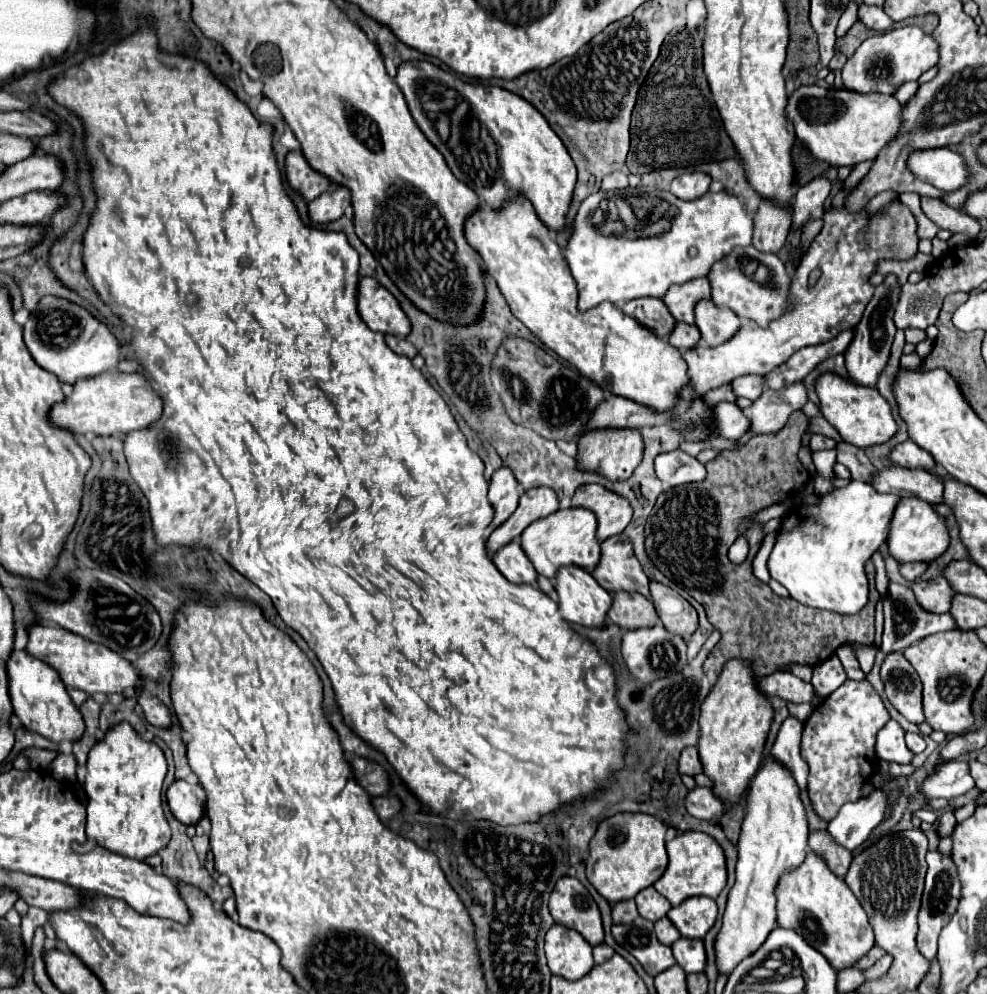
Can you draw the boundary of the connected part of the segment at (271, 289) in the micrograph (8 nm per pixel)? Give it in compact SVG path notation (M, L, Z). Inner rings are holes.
M146 25L140 27L138 33L134 33L132 37L124 39L118 45L108 47L108 51L102 57L90 57L86 59L82 65L78 67L70 67L58 81L54 81L50 85L50 95L64 107L76 111L82 121L86 123L86 143L88 143L88 155L92 159L92 177L94 177L94 187L98 193L98 205L96 211L92 215L90 227L86 231L84 237L84 267L86 267L86 275L92 279L94 289L100 293L100 297L112 307L112 311L130 327L138 329L138 333L132 337L132 345L128 347L128 359L138 359L144 365L144 375L148 379L152 379L158 385L158 391L164 399L164 413L162 417L152 423L146 429L140 431L132 431L126 435L124 441L124 453L130 465L130 475L132 479L138 483L138 487L142 489L144 497L148 499L150 505L150 517L152 517L152 531L154 531L154 539L158 547L168 547L168 545L176 545L182 547L186 551L198 551L198 549L208 549L210 553L220 555L228 565L232 565L232 569L236 569L238 573L242 573L248 581L252 581L258 589L262 589L274 603L278 615L282 617L282 621L292 627L296 633L300 633L300 637L308 643L308 647L316 653L318 661L322 663L324 671L328 673L330 681L332 681L332 689L334 689L334 697L336 703L340 707L342 719L344 723L352 729L352 733L356 733L364 743L368 743L370 747L378 749L380 753L386 755L388 763L392 765L392 769L396 771L396 775L408 785L408 791L418 799L422 813L440 813L446 811L446 801L452 801L452 807L448 809L446 817L450 819L484 819L484 821L492 821L496 825L520 825L520 823L538 823L540 817L546 817L550 813L556 813L558 809L562 809L568 803L574 803L576 799L582 797L590 797L596 791L604 789L612 775L616 775L620 769L624 769L624 753L626 753L626 735L628 735L628 721L626 715L622 713L622 709L618 707L616 701L616 675L614 675L614 667L610 663L606 663L606 659L600 655L600 651L596 649L596 645L592 641L588 641L586 637L578 635L560 615L558 603L554 603L546 593L542 593L538 587L528 585L528 583L510 583L492 563L492 559L488 557L486 551L486 541L484 541L484 531L488 529L488 525L492 523L494 517L494 509L488 501L488 481L484 479L484 463L480 461L480 457L476 453L470 451L470 447L466 445L466 437L462 435L462 431L458 429L450 407L446 405L446 401L442 399L442 395L428 383L428 379L422 375L420 369L416 369L412 365L412 361L408 357L400 357L396 355L384 341L382 333L376 333L372 329L368 329L368 325L364 325L364 321L358 315L356 309L356 287L358 287L358 253L348 245L348 239L344 233L336 233L336 231L320 231L320 229L310 229L306 227L300 217L298 211L294 207L294 203L290 201L290 197L286 195L286 189L282 185L280 179L280 171L276 165L276 157L272 151L272 125L258 121L250 109L236 99L236 95L224 87L202 61L194 61L188 57L180 57L180 55L166 55L162 51L158 51L158 39L154 35L152 29L148 29ZM348 499L352 503L352 513L346 517L338 517L336 509L340 505L340 501Z

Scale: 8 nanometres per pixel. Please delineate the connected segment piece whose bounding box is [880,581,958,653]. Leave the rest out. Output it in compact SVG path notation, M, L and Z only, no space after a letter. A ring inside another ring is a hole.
M892 581L888 583L888 595L884 599L884 617L886 617L886 623L884 623L884 635L882 635L882 647L880 649L886 651L886 653L902 651L902 649L918 643L920 639L924 639L928 635L934 635L934 633L958 629L958 625L956 625L956 621L950 613L936 615L936 613L928 613L928 611L920 609L920 603L916 601L916 597L912 593L912 587L892 583Z

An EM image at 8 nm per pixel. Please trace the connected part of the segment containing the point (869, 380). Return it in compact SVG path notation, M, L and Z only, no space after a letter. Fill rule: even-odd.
M886 275L886 281L876 287L876 293L874 293L872 301L868 303L868 307L862 315L862 321L854 327L854 341L850 343L850 347L846 351L846 369L848 369L850 381L856 385L876 387L876 381L888 363L890 345L892 345L894 333L896 333L892 315L894 315L894 305L898 303L898 295L900 295L900 285L896 283L896 277Z

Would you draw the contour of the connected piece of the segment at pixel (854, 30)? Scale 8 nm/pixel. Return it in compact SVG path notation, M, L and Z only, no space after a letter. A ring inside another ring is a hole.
M856 21L856 23L848 29L846 37L840 39L840 41L836 41L836 47L838 47L846 57L850 57L850 55L860 47L860 43L862 43L864 39L868 39L870 35L872 35L872 31L870 31L868 27L864 27L860 21Z

